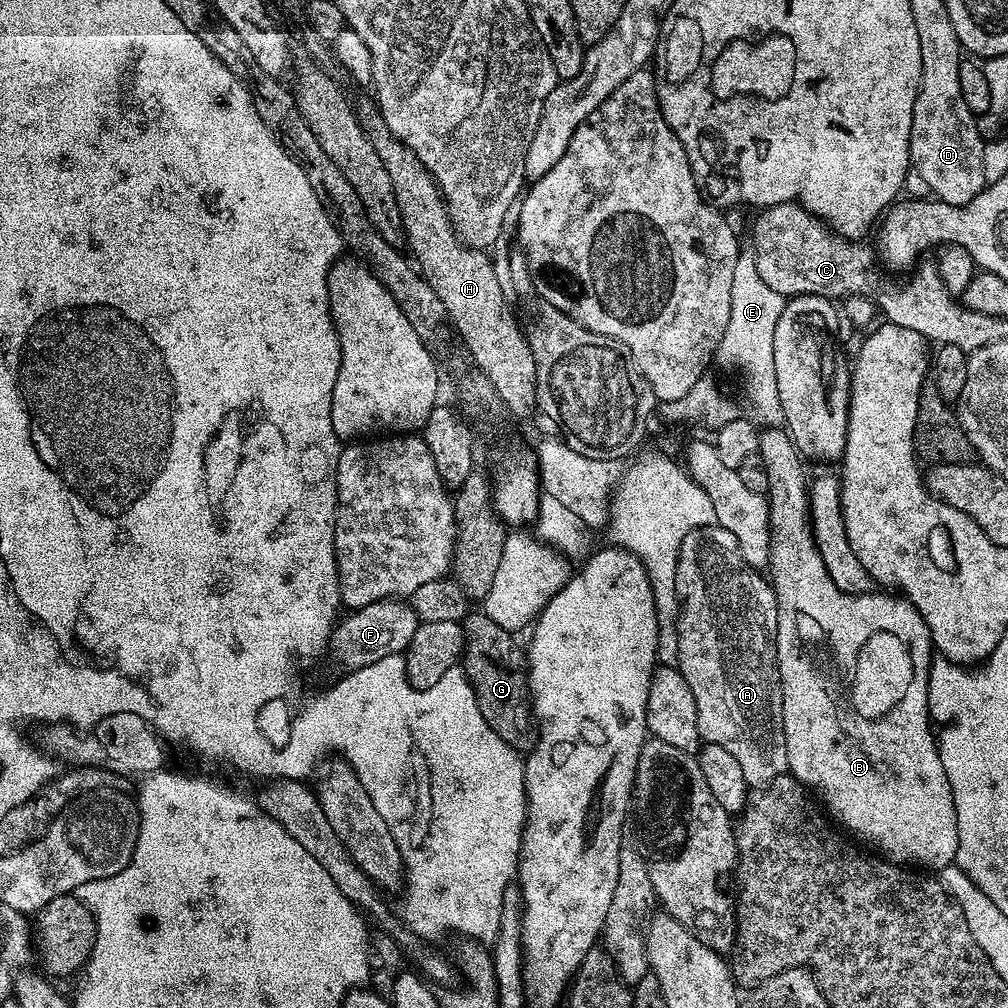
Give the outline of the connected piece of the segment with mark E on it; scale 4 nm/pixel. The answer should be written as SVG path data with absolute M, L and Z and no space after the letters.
M748 246L741 247L734 266L734 283L730 285L730 326L726 326L718 356L744 371L744 384L752 403L751 415L764 426L779 425L784 419L782 402L778 402L778 377L774 375L774 326L782 318L785 303L786 297L762 282L756 269L755 251Z

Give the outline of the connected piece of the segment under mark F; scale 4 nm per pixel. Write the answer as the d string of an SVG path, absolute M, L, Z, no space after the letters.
M397 598L394 600L379 600L372 602L370 606L362 606L355 610L349 611L343 619L333 627L330 637L331 647L345 648L348 651L349 669L361 668L362 666L370 666L370 662L378 662L378 658L386 658L387 656L399 656L407 653L410 646L410 638L414 638L414 630L418 630L421 621L417 620L416 612L412 608L411 603L407 599Z

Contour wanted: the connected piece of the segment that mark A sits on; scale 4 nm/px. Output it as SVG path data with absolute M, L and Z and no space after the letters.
M705 526L695 528L680 547L678 562L676 563L676 593L680 596L680 621L675 630L678 634L678 654L676 664L686 678L686 686L690 686L690 694L694 694L694 706L698 706L698 730L701 741L717 744L730 750L734 759L742 766L742 774L746 774L746 782L750 786L767 786L774 778L788 772L788 755L786 754L786 738L784 737L784 723L782 722L782 690L780 689L780 671L776 657L776 627L778 626L778 602L776 591L767 579L764 580L757 569L748 565L742 556L742 550L730 534L730 530L719 526Z

